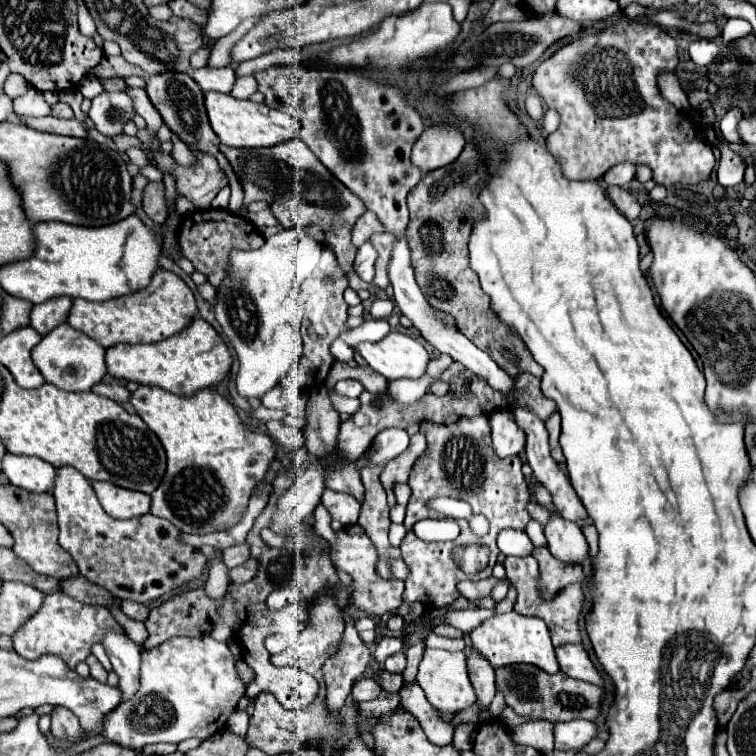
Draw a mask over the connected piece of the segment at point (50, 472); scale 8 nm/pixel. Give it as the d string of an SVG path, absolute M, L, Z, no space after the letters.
M11 453L3 457L3 473L11 485L29 493L51 493L57 475L53 465L39 461L37 457L19 457Z

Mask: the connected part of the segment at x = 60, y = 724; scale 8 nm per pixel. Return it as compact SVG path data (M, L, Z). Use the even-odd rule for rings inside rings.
M55 707L55 711L51 713L53 717L53 725L51 725L51 733L57 739L65 739L71 743L77 743L81 739L85 739L83 729L79 725L79 719L65 707Z

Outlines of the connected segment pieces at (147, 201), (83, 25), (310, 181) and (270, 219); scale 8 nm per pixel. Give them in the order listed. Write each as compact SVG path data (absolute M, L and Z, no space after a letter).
M149 181L143 189L143 211L153 221L167 219L167 203L165 203L165 185L163 181Z
M79 1L79 29L83 35L93 37L95 35L95 25L93 25L93 17L89 17L89 11L85 9L85 3Z
M295 137L287 143L281 143L281 145L269 147L269 149L233 149L233 147L221 145L221 153L229 159L229 163L233 165L233 171L237 173L237 177L245 189L243 213L247 213L247 205L251 201L265 199L265 203L275 203L275 201L283 199L283 203L285 203L289 197L301 199L303 201L303 203L299 203L303 209L301 227L305 231L309 231L309 235L315 241L319 241L321 245L329 247L335 253L341 271L349 279L351 289L369 291L371 285L361 281L353 271L357 247L351 243L351 229L353 229L355 221L367 211L367 207L355 193L351 193L339 179L335 179L329 173L329 169L311 153L311 149L299 137Z
M269 207L265 211L259 211L259 213L249 213L247 217L257 229L261 229L261 227L277 227L279 225L279 221L275 219L275 215L273 215L273 211Z

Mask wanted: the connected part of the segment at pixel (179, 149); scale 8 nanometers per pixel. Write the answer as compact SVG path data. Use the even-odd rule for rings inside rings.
M173 137L171 141L173 141L173 153L171 153L171 155L173 155L181 165L189 165L189 163L193 161L193 155L189 153L189 147L187 147L179 137Z

